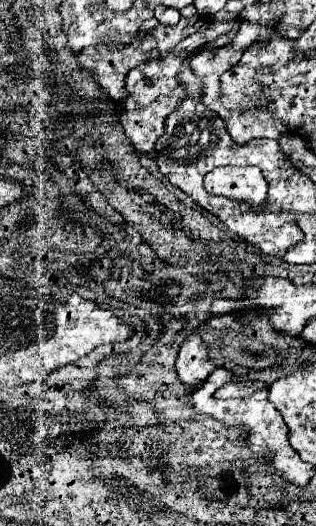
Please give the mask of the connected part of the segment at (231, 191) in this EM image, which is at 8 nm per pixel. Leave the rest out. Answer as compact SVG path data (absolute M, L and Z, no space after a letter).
M219 167L205 177L205 189L259 207L267 199L267 183L257 167Z

